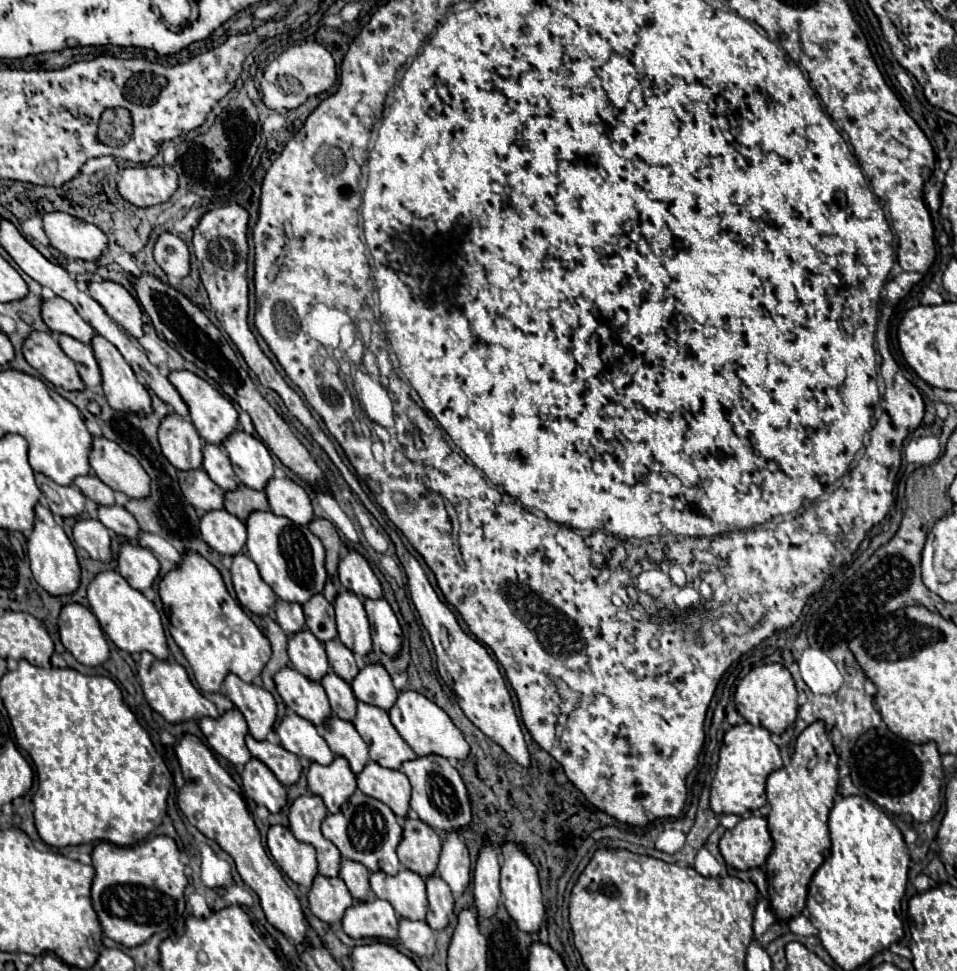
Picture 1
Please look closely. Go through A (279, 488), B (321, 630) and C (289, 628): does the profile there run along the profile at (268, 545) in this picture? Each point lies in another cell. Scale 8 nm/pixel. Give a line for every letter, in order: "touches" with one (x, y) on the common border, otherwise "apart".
A: touches (287, 518)
B: touches (312, 598)
C: touches (290, 602)

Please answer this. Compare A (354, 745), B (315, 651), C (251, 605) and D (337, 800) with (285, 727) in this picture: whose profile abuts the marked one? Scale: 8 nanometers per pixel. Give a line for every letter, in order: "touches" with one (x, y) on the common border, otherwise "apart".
A: touches (326, 743)
B: apart
C: apart
D: touches (321, 763)

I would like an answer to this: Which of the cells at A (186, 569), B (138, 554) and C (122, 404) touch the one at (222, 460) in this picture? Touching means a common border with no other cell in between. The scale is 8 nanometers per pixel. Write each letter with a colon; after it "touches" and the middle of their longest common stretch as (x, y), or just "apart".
A: apart
B: apart
C: apart

